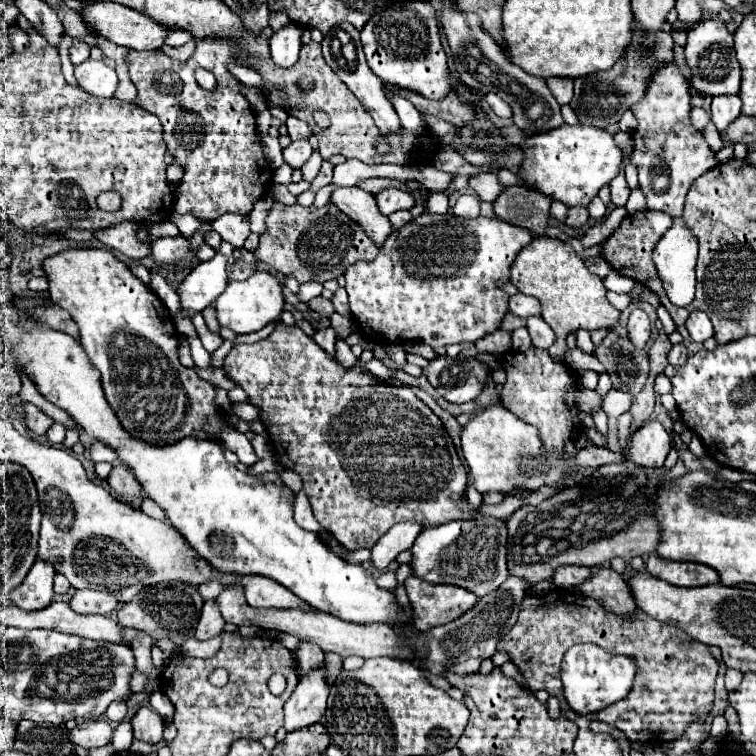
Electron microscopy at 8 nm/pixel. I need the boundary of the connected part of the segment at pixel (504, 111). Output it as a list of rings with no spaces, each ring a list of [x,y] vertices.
[[[486,94],[486,102],[488,102],[488,106],[494,110],[496,116],[502,116],[502,118],[510,118],[510,116],[512,116],[510,106],[504,104],[500,98],[496,98],[496,94]]]

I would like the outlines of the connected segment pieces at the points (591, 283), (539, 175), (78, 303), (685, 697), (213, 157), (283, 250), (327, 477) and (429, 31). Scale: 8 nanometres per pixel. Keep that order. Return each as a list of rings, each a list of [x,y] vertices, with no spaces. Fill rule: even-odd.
[[[534,236],[534,242],[520,250],[512,264],[510,282],[524,294],[536,296],[542,304],[542,318],[554,330],[556,342],[564,342],[566,334],[578,328],[600,330],[612,328],[620,312],[608,302],[600,276],[592,274],[576,250],[560,238]]]
[[[562,124],[556,130],[526,138],[522,146],[526,162],[518,176],[532,184],[538,192],[548,194],[568,206],[590,204],[598,190],[616,178],[622,164],[622,150],[614,142],[612,134],[594,126]]]
[[[88,248],[88,250],[66,250],[44,262],[44,270],[50,280],[50,298],[54,304],[70,312],[72,320],[80,328],[80,346],[88,354],[90,364],[102,374],[102,390],[112,406],[120,424],[132,438],[144,440],[152,446],[174,444],[182,438],[200,440],[220,440],[224,448],[234,452],[238,460],[246,466],[258,462],[252,442],[246,434],[230,426],[226,412],[218,412],[216,388],[198,378],[194,368],[186,368],[178,358],[178,332],[174,328],[172,314],[158,300],[158,296],[144,286],[120,260],[116,260],[108,250]],[[150,376],[150,384],[144,378]]]
[[[556,590],[546,596],[528,594],[522,602],[518,622],[500,640],[498,650],[506,650],[510,654],[510,660],[522,670],[532,692],[546,690],[554,694],[560,700],[564,714],[576,724],[580,724],[580,720],[602,720],[622,730],[630,740],[642,744],[662,744],[680,738],[694,716],[706,718],[712,708],[718,662],[710,654],[708,646],[688,638],[688,634],[676,626],[654,620],[640,608],[636,608],[632,616],[622,618],[606,610],[600,602],[580,598],[568,590]],[[576,642],[594,642],[612,650],[612,654],[624,654],[636,660],[636,682],[628,698],[590,716],[572,716],[572,708],[562,692],[560,662],[564,652]]]
[[[210,36],[198,38],[192,58],[184,62],[172,60],[160,50],[128,50],[126,54],[128,76],[138,88],[136,104],[160,118],[164,142],[174,160],[184,166],[184,178],[176,188],[174,216],[192,214],[204,222],[214,222],[226,212],[246,216],[252,212],[254,202],[266,196],[272,184],[272,170],[262,152],[252,106],[242,94],[242,82],[228,70],[228,64],[236,64],[236,54],[244,66],[254,68],[258,64],[256,56],[242,56],[240,50],[232,38]],[[196,68],[206,68],[216,76],[216,90],[206,92],[198,86],[194,78]]]
[[[274,204],[268,218],[268,230],[260,236],[260,246],[254,256],[284,276],[294,276],[298,282],[326,282],[344,274],[344,270],[358,260],[372,260],[378,254],[376,242],[362,230],[362,226],[350,220],[334,204],[324,208],[306,208],[300,204],[284,206]]]
[[[278,322],[274,332],[254,344],[242,344],[242,346],[234,346],[230,350],[230,354],[224,360],[224,370],[230,374],[230,378],[240,384],[250,402],[260,406],[260,418],[268,428],[270,440],[274,444],[282,444],[278,446],[278,460],[286,462],[282,464],[284,468],[292,468],[294,472],[298,472],[304,480],[304,492],[312,504],[314,510],[314,518],[320,522],[322,528],[326,528],[330,534],[336,536],[336,540],[348,548],[348,550],[360,550],[360,548],[372,548],[380,536],[384,536],[394,524],[404,522],[404,520],[412,520],[416,518],[418,522],[424,522],[424,526],[436,526],[436,524],[444,524],[450,520],[458,520],[458,518],[470,518],[472,510],[462,510],[462,496],[464,496],[464,488],[466,488],[466,470],[456,454],[456,448],[452,444],[452,438],[448,436],[446,428],[442,426],[440,418],[420,400],[416,398],[416,394],[412,392],[410,386],[390,386],[390,384],[380,384],[376,378],[362,374],[360,366],[354,366],[352,370],[344,370],[334,358],[330,358],[310,336],[306,336],[298,326],[286,326],[284,322]]]
[[[406,2],[376,14],[376,18],[362,30],[362,48],[370,70],[386,84],[430,100],[442,100],[452,90],[440,22],[430,2]]]

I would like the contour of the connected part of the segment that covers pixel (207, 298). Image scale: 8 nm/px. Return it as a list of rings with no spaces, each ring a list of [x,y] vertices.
[[[220,252],[208,262],[200,262],[180,284],[178,296],[186,312],[202,312],[228,286],[228,258]]]

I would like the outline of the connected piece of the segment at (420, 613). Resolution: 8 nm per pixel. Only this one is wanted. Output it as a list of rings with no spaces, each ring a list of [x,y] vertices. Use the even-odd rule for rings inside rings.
[[[414,574],[406,578],[404,586],[412,610],[416,610],[414,626],[418,630],[428,630],[432,626],[450,622],[478,602],[478,596],[470,590],[448,584],[432,584]]]

